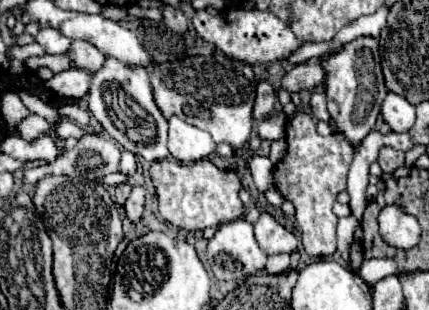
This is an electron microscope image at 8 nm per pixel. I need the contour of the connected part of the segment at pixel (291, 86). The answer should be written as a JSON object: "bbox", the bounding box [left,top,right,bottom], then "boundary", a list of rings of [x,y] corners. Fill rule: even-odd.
{"bbox":[282,64,326,92],"boundary":[[[298,64],[290,72],[284,74],[282,86],[288,92],[300,92],[300,90],[312,90],[314,86],[326,82],[326,70],[324,66],[314,64]]]}

